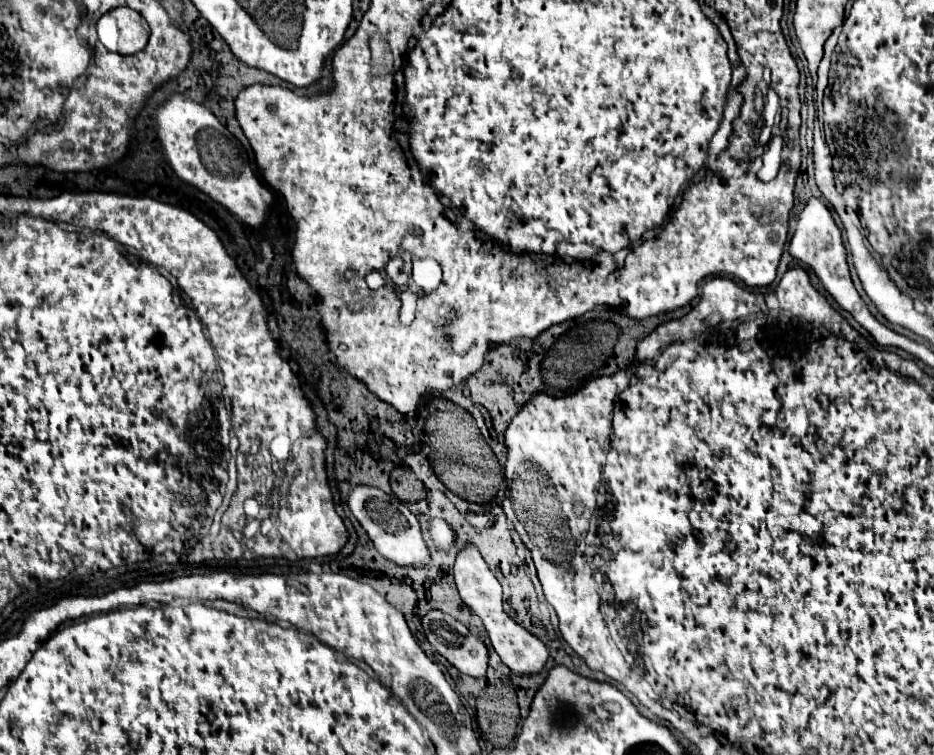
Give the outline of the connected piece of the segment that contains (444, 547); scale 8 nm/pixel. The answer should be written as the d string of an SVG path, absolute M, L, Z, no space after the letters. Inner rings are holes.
M430 518L428 520L428 532L430 532L430 538L440 552L448 552L456 542L456 532L442 518Z

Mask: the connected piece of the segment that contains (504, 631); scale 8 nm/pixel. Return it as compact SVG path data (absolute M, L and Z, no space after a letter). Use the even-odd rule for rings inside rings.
M468 544L464 550L458 552L456 564L454 564L454 580L460 592L460 598L464 600L464 604L468 604L468 608L478 614L484 622L484 628L488 632L488 638L494 646L494 650L500 654L502 662L514 672L514 674L536 674L544 668L546 660L548 660L548 650L542 644L542 640L538 640L534 634L530 634L528 630L524 630L522 626L518 626L506 612L502 606L502 584L498 582L498 578L490 572L490 568L486 566L484 558L480 556L480 552Z

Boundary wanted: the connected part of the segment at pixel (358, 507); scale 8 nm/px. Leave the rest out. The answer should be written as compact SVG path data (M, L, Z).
M360 484L350 490L348 508L356 516L360 526L368 532L376 550L384 558L388 558L400 566L426 566L430 562L430 556L428 556L426 544L422 540L422 532L420 532L416 516L396 496L386 494L380 488Z

